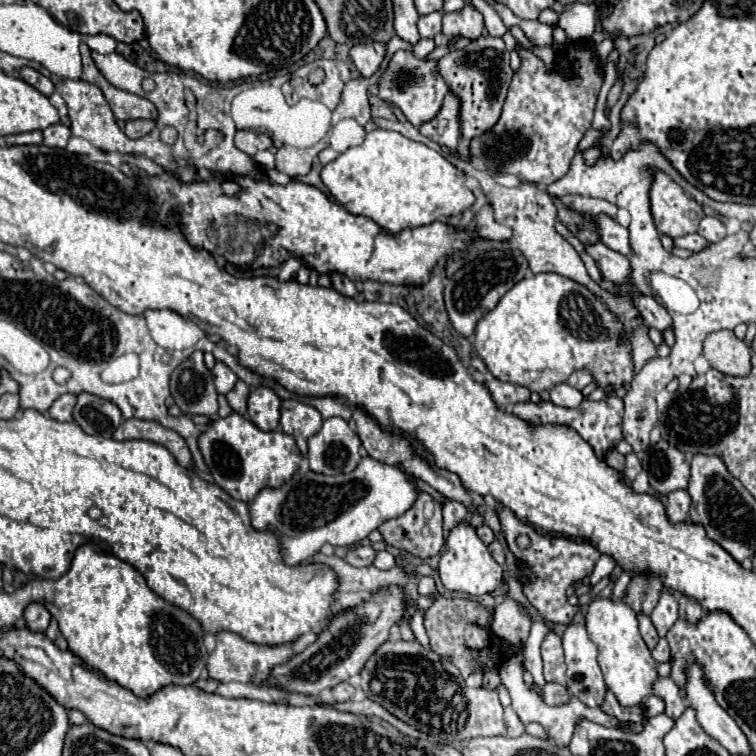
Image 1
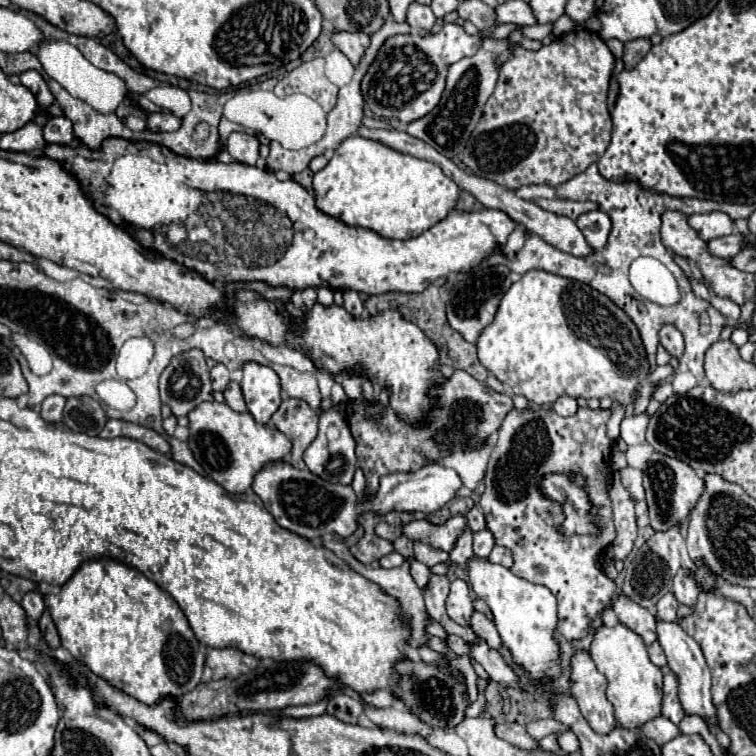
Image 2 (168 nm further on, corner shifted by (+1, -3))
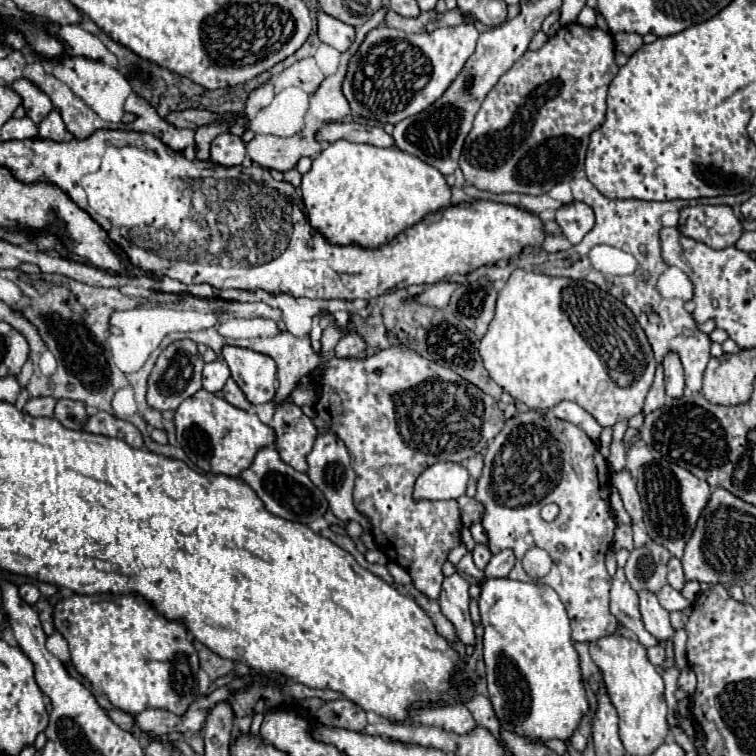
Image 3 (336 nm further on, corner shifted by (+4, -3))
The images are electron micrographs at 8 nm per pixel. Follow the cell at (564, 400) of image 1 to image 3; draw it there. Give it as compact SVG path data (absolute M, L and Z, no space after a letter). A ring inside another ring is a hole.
M560 402L558 406L552 408L552 414L554 414L556 418L560 418L560 420L572 422L572 424L578 426L580 430L584 430L590 440L598 442L600 432L602 432L600 424L596 424L596 420L594 420L588 412L584 412L584 408L580 408L576 402Z

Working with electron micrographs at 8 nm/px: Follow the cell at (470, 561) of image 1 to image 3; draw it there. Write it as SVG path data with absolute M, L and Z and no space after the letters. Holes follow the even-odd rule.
M494 578L484 580L478 604L484 626L488 698L500 728L536 744L550 738L570 740L588 714L590 702L582 682L580 658L570 638L570 620L558 594L544 584Z

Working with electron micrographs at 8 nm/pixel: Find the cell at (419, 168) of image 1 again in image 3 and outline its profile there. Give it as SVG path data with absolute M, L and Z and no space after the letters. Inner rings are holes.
M348 140L332 142L312 160L312 168L302 176L300 190L310 224L328 242L340 246L356 244L362 248L380 248L412 224L420 222L428 212L434 212L450 204L450 188L444 176L430 164L416 160L416 156L400 152L398 148L352 144Z

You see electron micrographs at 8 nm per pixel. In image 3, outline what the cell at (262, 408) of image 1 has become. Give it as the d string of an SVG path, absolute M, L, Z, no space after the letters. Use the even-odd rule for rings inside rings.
M224 346L222 356L248 402L266 404L274 398L276 362L270 356L238 346Z

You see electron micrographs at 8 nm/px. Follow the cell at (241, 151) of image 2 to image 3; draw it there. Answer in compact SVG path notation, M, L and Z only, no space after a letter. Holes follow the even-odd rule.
M224 132L212 140L210 146L210 162L218 166L240 166L246 156L244 142L238 136L232 136L230 132Z

